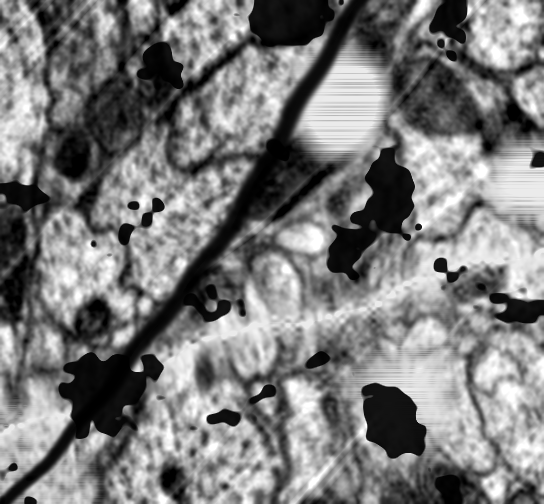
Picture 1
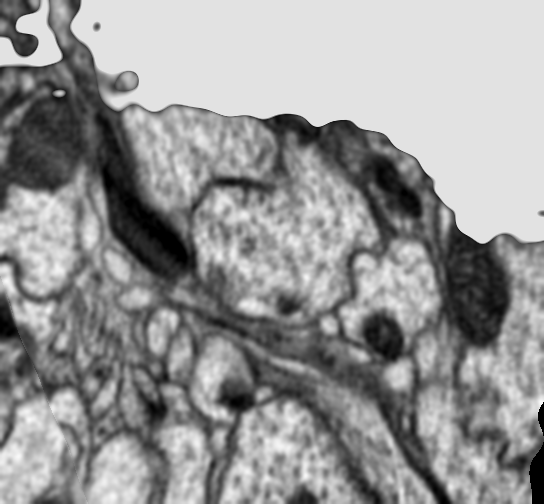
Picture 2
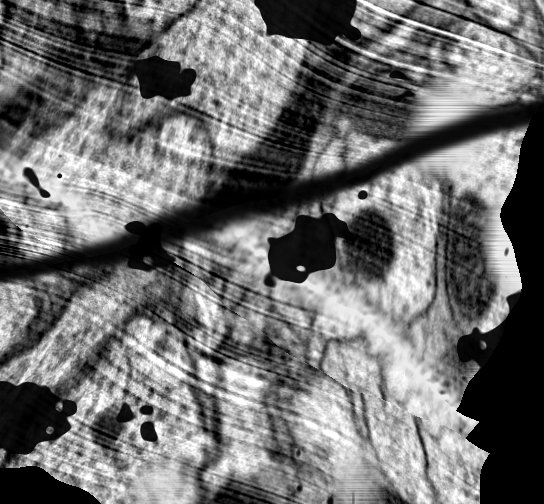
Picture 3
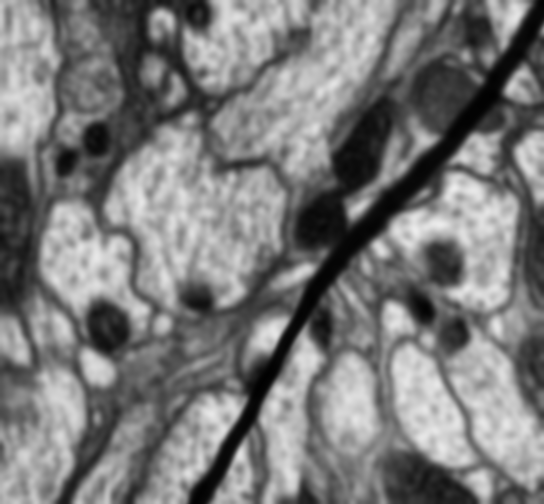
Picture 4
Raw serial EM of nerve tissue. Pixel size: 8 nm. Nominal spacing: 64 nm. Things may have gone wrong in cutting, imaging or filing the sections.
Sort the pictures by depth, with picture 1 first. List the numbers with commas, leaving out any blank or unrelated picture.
1, 3, 2, 4

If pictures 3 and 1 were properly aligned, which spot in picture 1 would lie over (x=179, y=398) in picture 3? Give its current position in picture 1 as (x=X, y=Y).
(x=240, y=433)

